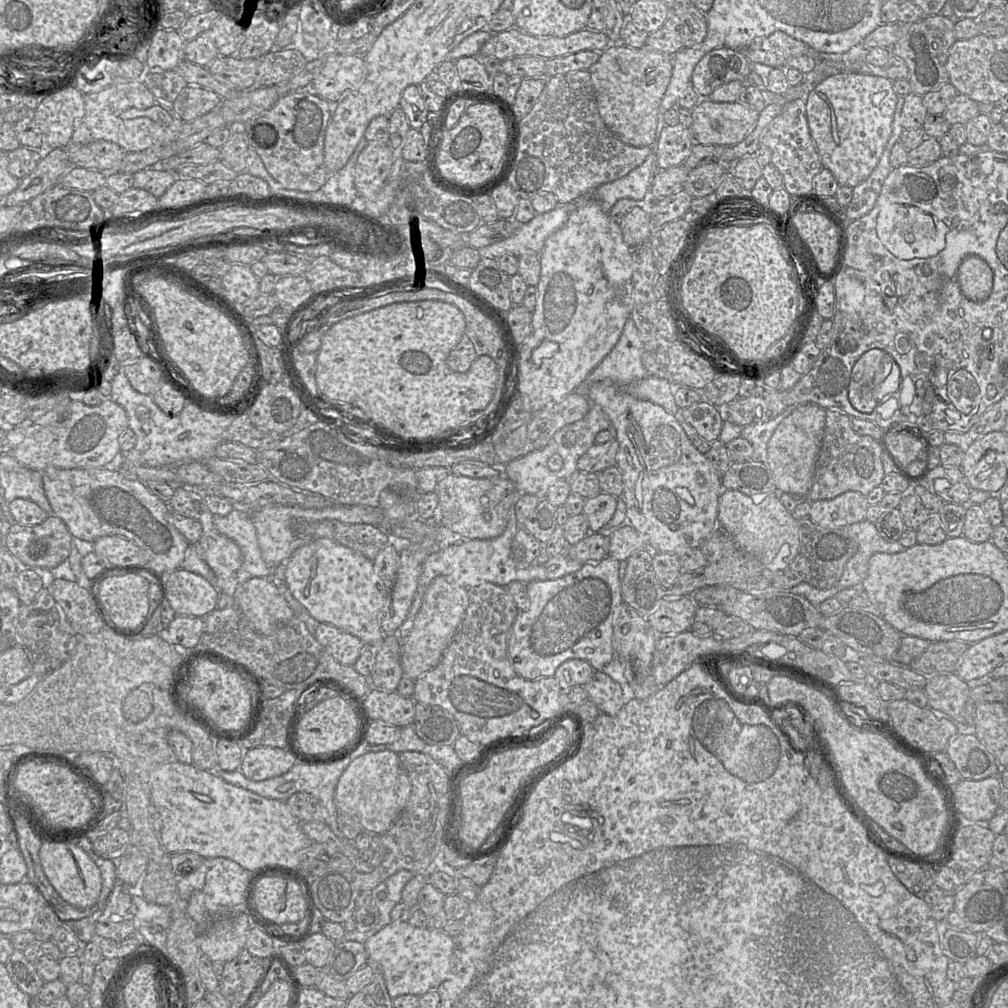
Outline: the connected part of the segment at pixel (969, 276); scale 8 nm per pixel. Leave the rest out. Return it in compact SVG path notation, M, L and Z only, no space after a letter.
M968 255L958 266L957 282L967 299L983 302L992 291L993 272L981 257Z

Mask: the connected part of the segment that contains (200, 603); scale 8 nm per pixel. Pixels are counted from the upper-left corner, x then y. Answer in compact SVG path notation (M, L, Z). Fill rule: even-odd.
M179 568L164 577L167 600L176 615L205 618L217 609L220 591L201 575Z

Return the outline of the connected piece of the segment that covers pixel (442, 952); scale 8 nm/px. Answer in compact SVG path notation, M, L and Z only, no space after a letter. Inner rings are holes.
M391 922L381 928L365 942L369 963L376 964L383 972L387 991L392 999L411 994L422 996L431 990L437 990L451 971L451 959L454 951L454 938L442 929L417 928L407 922Z

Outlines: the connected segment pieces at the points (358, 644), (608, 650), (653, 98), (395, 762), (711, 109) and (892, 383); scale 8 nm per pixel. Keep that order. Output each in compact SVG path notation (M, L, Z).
M318 623L315 638L339 663L353 666L366 644L357 636L325 623Z
M605 557L599 562L587 562L582 565L582 567L569 575L555 580L535 580L528 584L528 594L530 599L530 606L527 611L521 611L518 613L512 630L508 638L507 652L512 664L514 671L524 679L527 680L537 680L545 677L554 677L557 668L573 659L586 660L590 663L595 671L602 671L602 669L609 664L614 658L614 642L613 642L613 626L614 619L618 608L623 603L621 595L621 583L619 578L619 564L620 561L613 559L611 557Z
M621 40L621 44L623 45L610 44L606 49L600 52L599 60L588 69L591 75L592 85L595 91L598 111L606 126L623 143L633 147L651 146L655 140L659 107L661 105L662 99L665 95L665 92L667 90L668 84L670 83L670 79L672 76L672 70L673 70L672 55L668 55L663 52L656 51L646 46L642 48L631 48L624 45L622 40Z
M390 750L368 752L354 759L340 776L334 794L339 813L357 821L364 831L382 835L398 819L407 805L411 783L399 761L399 755Z
M702 98L692 110L693 123L689 128L694 142L704 145L733 146L741 142L753 129L759 112L748 106L736 102L713 102L709 98Z
M869 349L852 368L848 399L857 411L871 413L899 385L900 369L892 356L881 349Z

